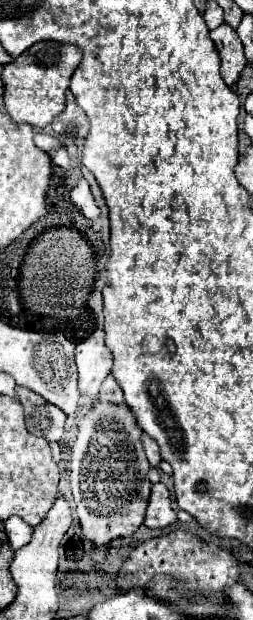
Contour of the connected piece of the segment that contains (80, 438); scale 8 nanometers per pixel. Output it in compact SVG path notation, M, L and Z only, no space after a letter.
M96 401L84 413L84 417L78 425L78 435L76 435L76 441L70 449L70 453L72 453L72 457L70 457L70 489L72 489L74 501L76 501L76 511L80 517L82 531L84 531L86 539L90 539L94 545L92 559L96 563L104 561L104 557L106 557L104 547L110 541L134 535L136 529L144 523L152 483L148 479L150 463L144 455L144 447L142 447L140 437L142 437L142 429L140 429L134 413L130 411L130 407L126 403Z

